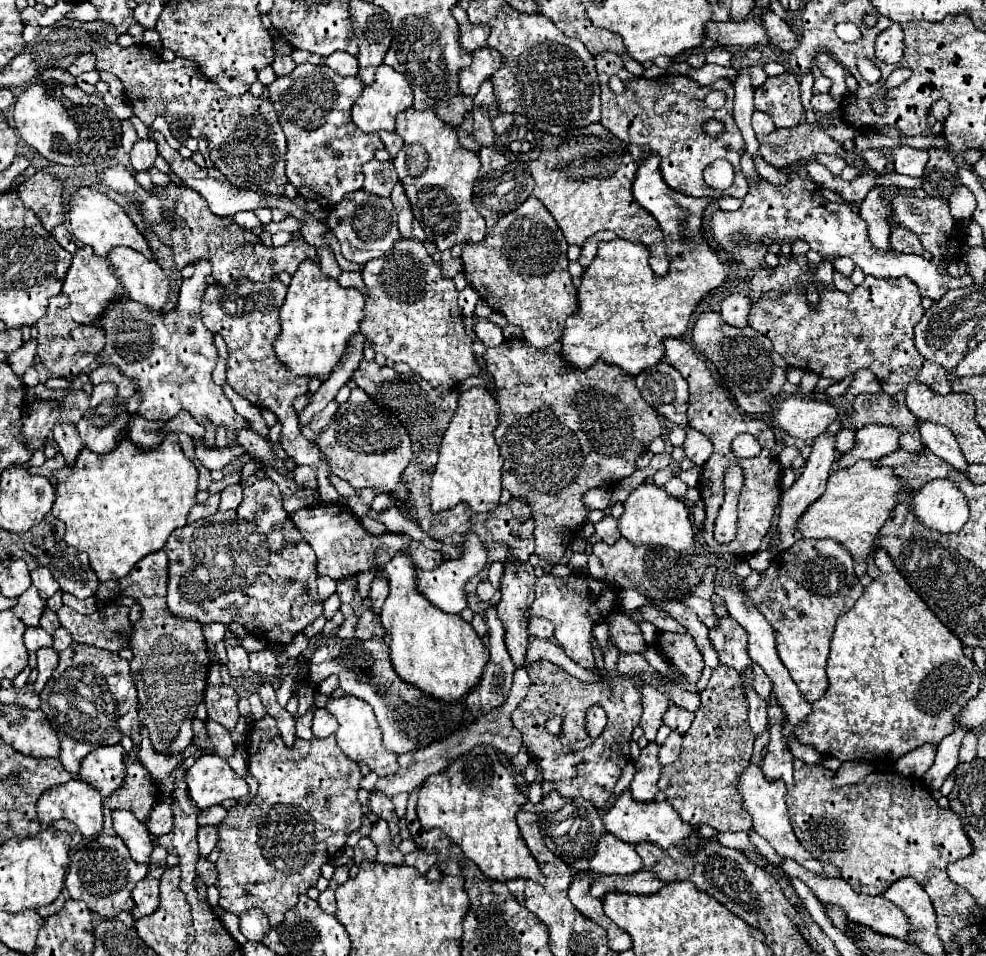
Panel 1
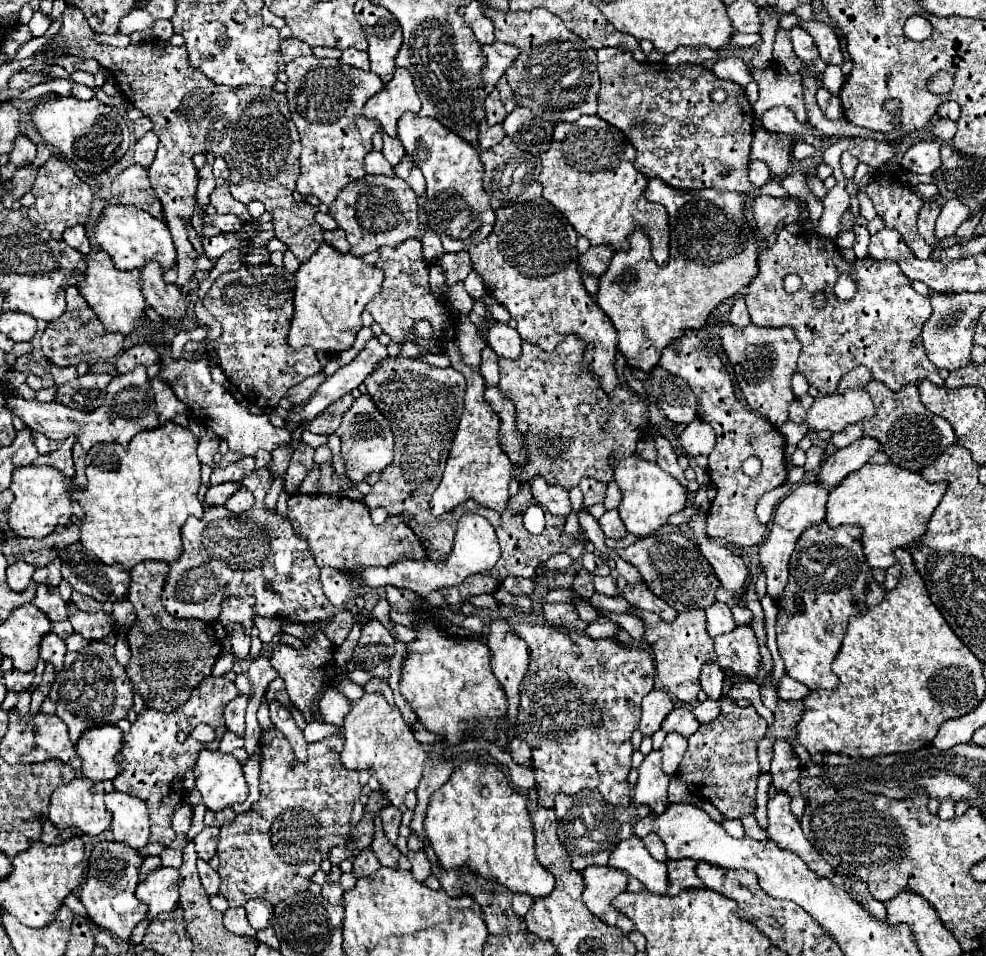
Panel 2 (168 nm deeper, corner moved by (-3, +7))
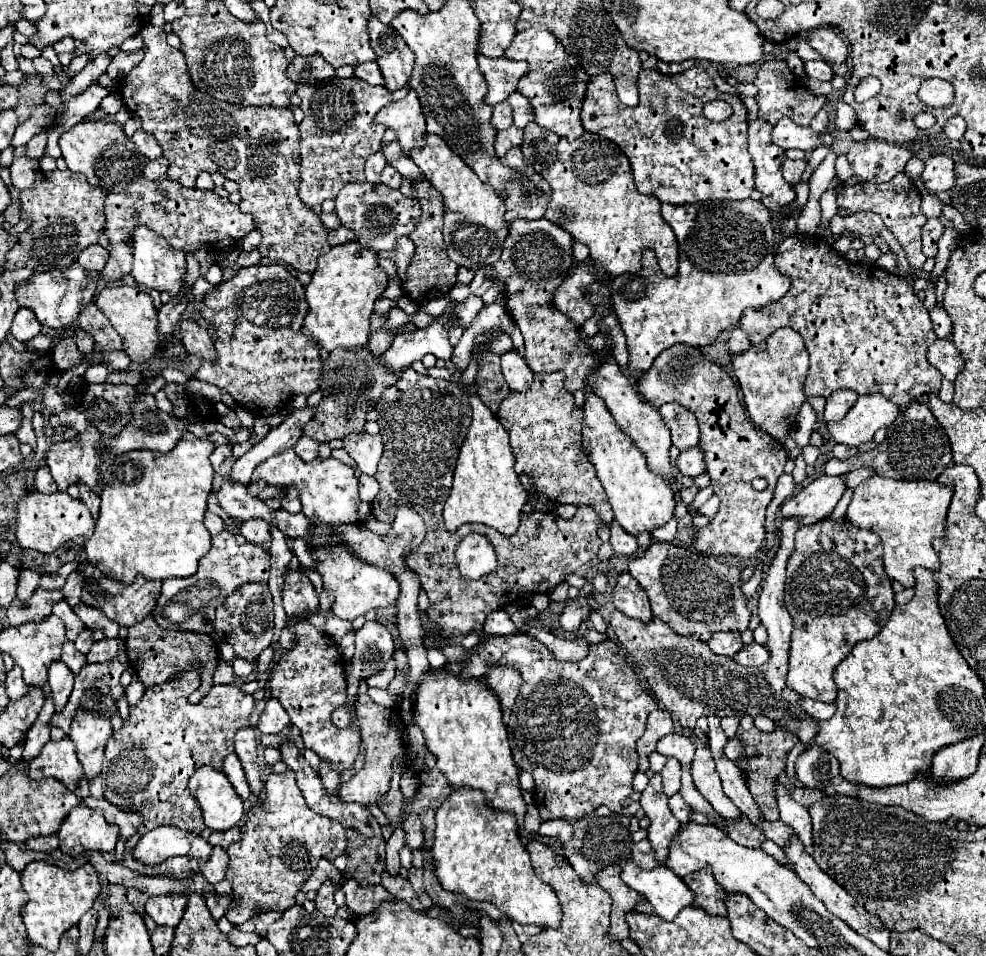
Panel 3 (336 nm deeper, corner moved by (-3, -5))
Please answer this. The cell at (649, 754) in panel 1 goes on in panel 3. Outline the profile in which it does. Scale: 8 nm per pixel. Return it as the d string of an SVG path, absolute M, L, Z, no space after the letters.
M654 774L650 778L648 786L642 792L640 806L646 812L646 818L650 820L648 842L652 844L658 860L664 862L668 856L670 840L674 838L674 832L678 832L680 822L674 818L674 814L668 808L668 796L662 792L660 774Z

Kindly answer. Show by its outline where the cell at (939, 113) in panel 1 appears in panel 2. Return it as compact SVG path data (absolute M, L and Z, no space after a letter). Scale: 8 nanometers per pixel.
M944 102L944 104L938 108L938 116L940 116L940 118L948 118L948 120L958 120L958 116L960 116L960 106L958 106L958 102Z

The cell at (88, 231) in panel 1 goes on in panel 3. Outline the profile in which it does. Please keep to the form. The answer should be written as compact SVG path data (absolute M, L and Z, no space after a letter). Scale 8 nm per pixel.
M136 226L132 230L132 238L130 238L130 248L132 248L132 256L134 256L134 264L132 264L132 278L138 284L144 284L148 288L154 288L158 292L168 292L170 296L180 294L182 290L182 276L186 270L186 260L184 260L184 252L172 248L164 238L160 238L154 230L146 228L146 226Z

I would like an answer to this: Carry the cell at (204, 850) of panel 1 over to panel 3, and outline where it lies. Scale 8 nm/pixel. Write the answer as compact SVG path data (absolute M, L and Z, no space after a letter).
M214 846L212 850L212 856L204 862L200 862L200 872L204 874L204 878L210 882L210 884L216 884L224 878L224 870L226 870L226 864L228 864L228 856L226 856L226 850L224 848L218 848Z

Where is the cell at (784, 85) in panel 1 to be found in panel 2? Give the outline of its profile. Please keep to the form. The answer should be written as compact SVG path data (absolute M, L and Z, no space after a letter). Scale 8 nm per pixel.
M770 64L768 68L754 68L752 78L760 88L760 98L752 106L758 116L774 106L788 106L800 122L808 122L806 104L804 104L804 88L802 74L790 74L780 64Z

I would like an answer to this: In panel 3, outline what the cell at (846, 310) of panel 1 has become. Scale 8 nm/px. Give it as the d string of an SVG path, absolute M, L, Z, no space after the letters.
M794 234L786 238L778 246L774 266L790 278L790 290L778 302L760 310L744 310L740 324L748 332L752 344L764 342L782 326L790 326L800 332L810 354L810 370L804 386L806 396L828 398L840 388L852 388L858 394L880 392L890 402L904 408L924 394L938 394L942 374L926 360L926 348L930 340L936 340L936 332L932 330L930 314L912 290L910 280L890 274L878 266L874 268L874 264L848 262L818 234Z

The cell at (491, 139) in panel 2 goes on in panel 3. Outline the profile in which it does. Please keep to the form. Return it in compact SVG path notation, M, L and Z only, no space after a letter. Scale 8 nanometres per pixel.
M510 126L506 130L500 130L496 134L496 142L494 142L494 150L496 150L496 156L502 158L512 146L520 146L522 142L522 130Z

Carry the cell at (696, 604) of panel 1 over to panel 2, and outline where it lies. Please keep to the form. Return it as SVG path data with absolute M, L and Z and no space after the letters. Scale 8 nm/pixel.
M716 602L710 608L706 608L706 616L708 616L708 634L712 638L730 632L736 626L730 606L726 606L722 602Z

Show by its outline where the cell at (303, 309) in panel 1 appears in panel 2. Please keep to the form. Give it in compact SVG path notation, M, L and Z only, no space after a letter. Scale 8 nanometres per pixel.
M320 244L308 262L300 264L296 272L296 294L294 294L294 318L288 334L288 344L294 350L312 346L314 350L324 350L338 354L348 350L358 330L362 328L360 314L366 304L380 290L384 272L378 266L366 264L360 256L342 254L330 244Z

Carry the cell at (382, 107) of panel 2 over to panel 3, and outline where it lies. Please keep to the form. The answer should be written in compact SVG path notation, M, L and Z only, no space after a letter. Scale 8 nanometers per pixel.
M410 88L406 98L392 102L384 106L376 118L376 124L384 124L386 128L396 132L396 142L400 144L402 152L408 152L410 148L416 148L422 144L422 136L426 134L426 122L424 114L418 102L416 92Z

